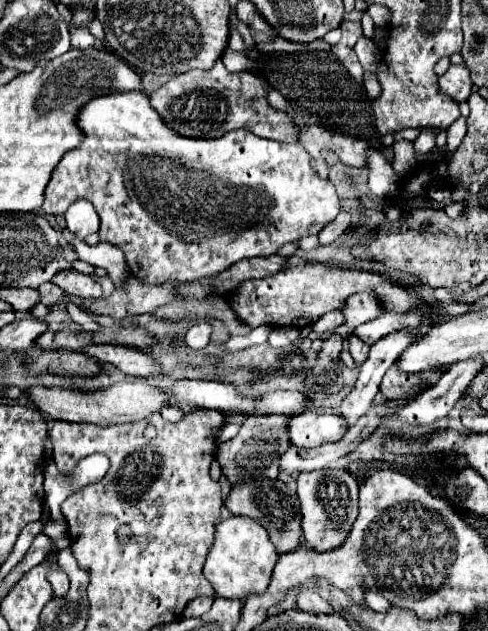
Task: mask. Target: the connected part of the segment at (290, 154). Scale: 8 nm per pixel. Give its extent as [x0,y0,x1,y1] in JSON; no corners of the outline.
[42,91,340,285]

